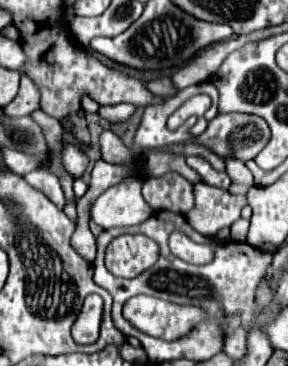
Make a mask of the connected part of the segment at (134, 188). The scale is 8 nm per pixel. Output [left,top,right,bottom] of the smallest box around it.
[90,176,154,229]

